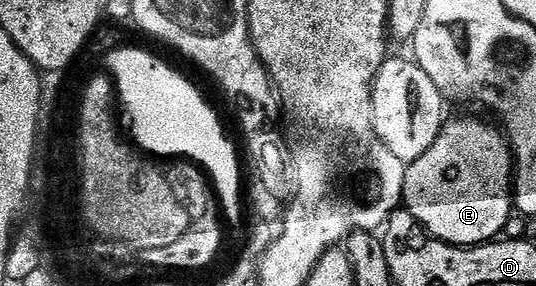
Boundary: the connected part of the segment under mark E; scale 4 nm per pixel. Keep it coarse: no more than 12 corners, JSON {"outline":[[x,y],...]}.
{"outline":[[451,120],[407,165],[403,198],[432,237],[494,241],[513,213],[498,127]]}

